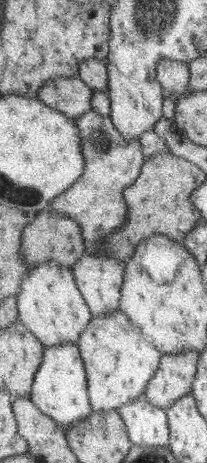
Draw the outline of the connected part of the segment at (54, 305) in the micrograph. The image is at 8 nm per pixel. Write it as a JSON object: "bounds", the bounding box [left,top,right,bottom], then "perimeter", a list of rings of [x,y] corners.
{"bounds":[17,261,94,347],"perimeter":[[[56,261],[31,269],[17,295],[19,319],[44,343],[45,347],[78,344],[81,334],[94,318],[84,294],[78,288],[74,270]]]}

